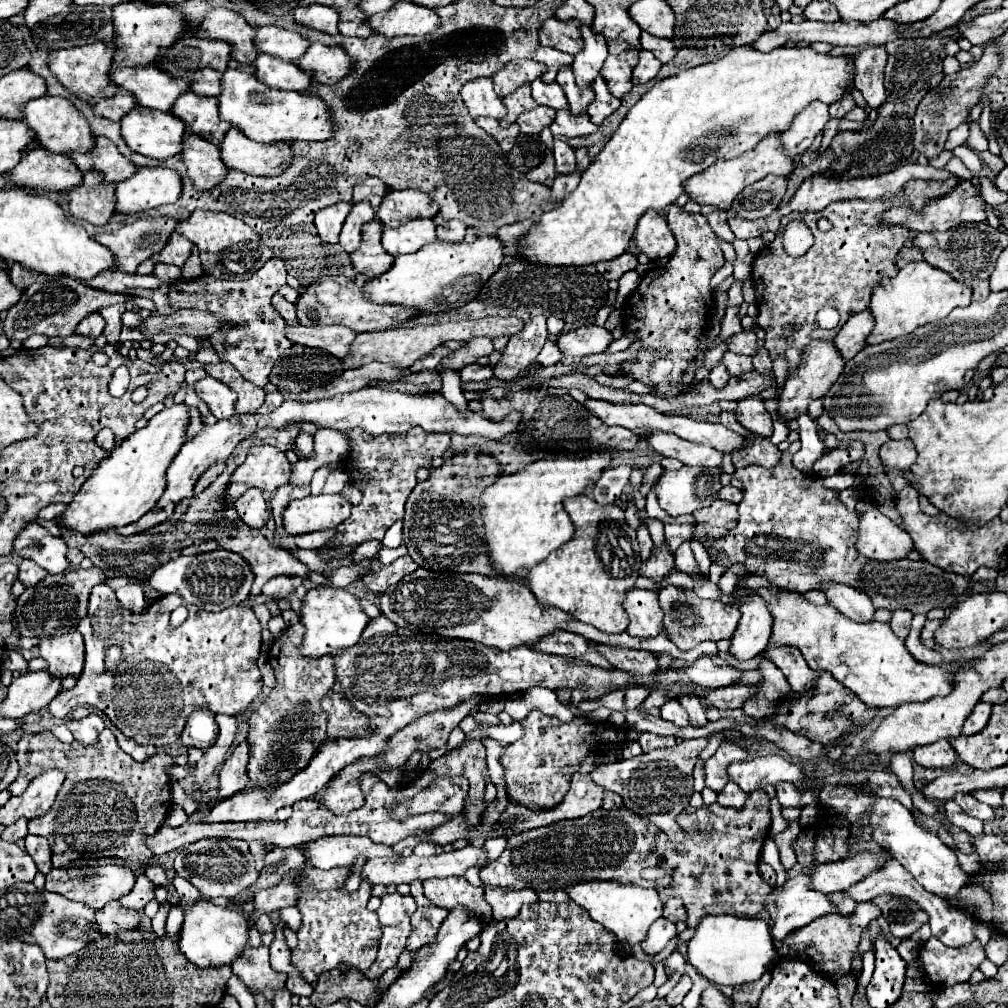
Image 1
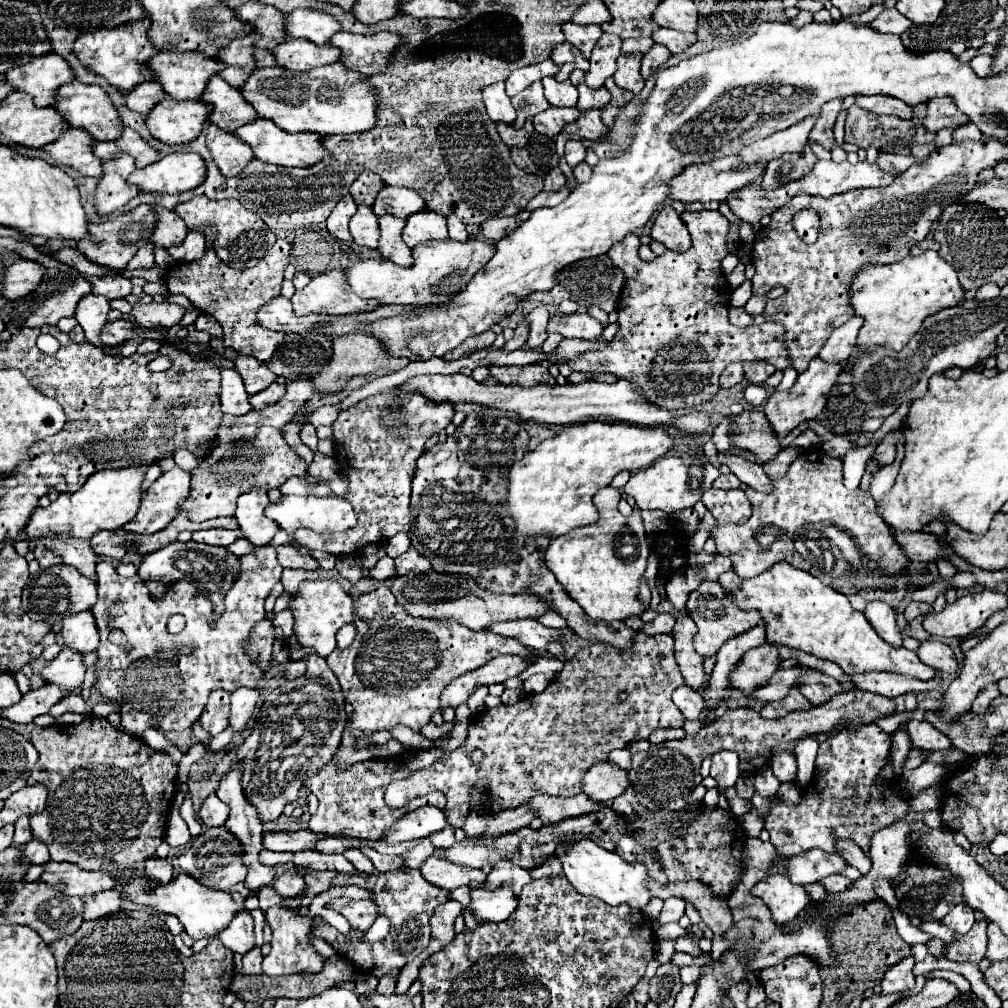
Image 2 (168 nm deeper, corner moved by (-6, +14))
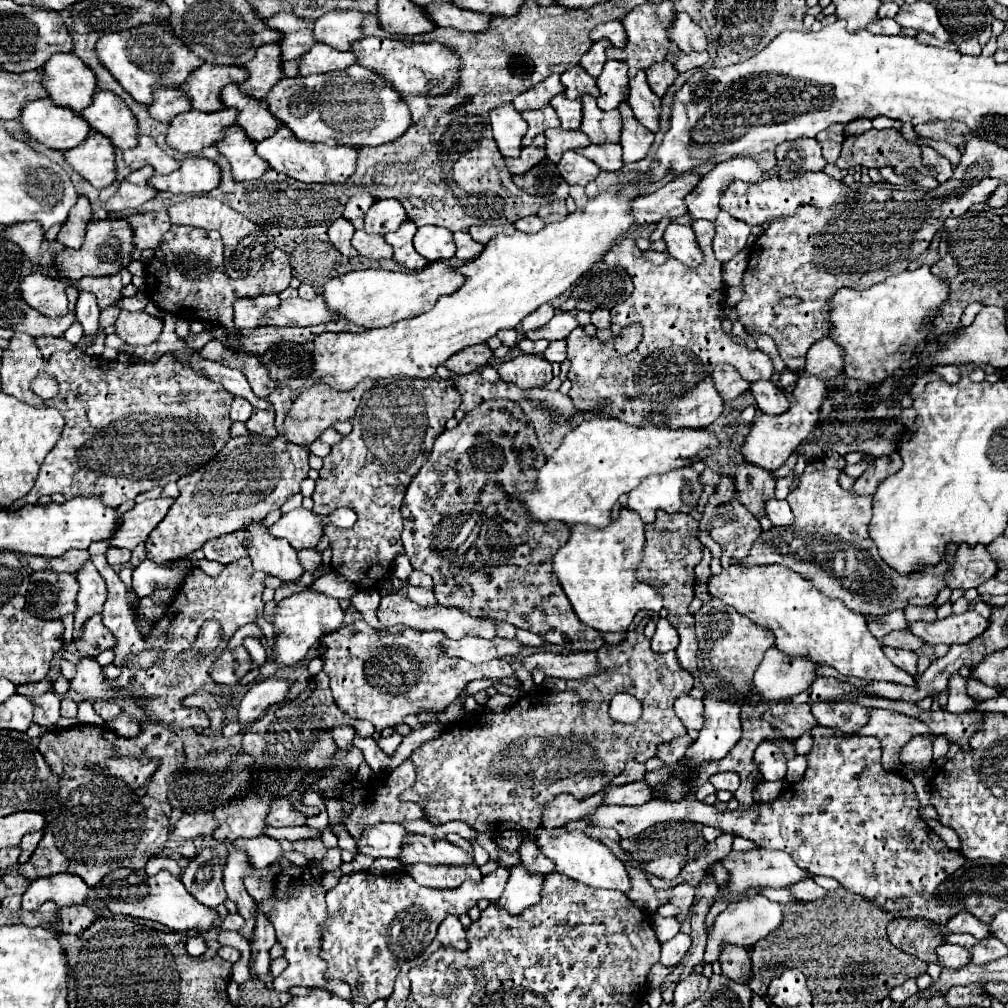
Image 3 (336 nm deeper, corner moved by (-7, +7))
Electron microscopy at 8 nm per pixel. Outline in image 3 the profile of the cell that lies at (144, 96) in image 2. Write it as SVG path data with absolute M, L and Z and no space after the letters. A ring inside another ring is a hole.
M160 87L154 91L154 101L148 105L148 113L152 119L158 119L162 123L172 121L178 113L184 113L192 109L188 97L182 93L182 89L172 87Z

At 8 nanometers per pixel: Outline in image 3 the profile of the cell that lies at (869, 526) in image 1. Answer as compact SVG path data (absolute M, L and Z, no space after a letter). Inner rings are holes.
M958 545L954 557L944 557L948 563L948 581L950 589L972 589L994 577L998 565L990 559L984 545Z

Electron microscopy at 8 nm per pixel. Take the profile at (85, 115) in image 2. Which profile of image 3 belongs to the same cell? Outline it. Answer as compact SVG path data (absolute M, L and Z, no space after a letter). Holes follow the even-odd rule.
M112 91L94 93L92 103L80 115L94 131L108 137L116 149L126 151L136 147L136 119Z

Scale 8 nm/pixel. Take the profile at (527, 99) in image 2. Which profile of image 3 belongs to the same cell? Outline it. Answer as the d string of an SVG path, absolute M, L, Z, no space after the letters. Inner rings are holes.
M546 105L544 109L536 109L536 111L524 111L522 117L524 117L526 123L528 123L528 133L524 135L522 145L530 145L532 139L534 139L538 133L544 133L544 131L550 129L550 127L558 127L558 125L560 125L560 121L558 121L558 117L556 117L556 111L554 111L550 105Z

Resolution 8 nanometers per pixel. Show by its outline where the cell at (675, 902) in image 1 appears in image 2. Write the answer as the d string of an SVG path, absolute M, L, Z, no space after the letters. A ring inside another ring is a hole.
M651 880L647 882L647 888L655 898L661 898L661 900L667 900L679 894L679 898L683 898L685 902L691 902L699 910L703 922L713 932L713 950L711 950L713 960L719 960L721 954L731 948L731 944L725 942L725 932L733 926L731 924L733 916L725 902L725 896L713 896L711 888L699 880L671 882L671 884L659 884Z

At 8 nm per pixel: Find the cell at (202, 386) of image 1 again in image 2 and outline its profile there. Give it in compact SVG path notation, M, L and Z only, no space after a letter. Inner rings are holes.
M221 370L221 378L221 410L233 416L247 414L251 404L243 386L243 378L235 370Z

